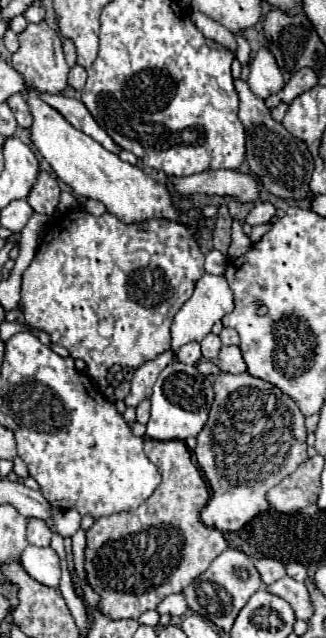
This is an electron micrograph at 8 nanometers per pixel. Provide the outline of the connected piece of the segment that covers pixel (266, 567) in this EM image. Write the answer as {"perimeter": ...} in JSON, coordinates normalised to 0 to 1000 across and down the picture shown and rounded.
{"perimeter":[[[794,875],[794,878],[782,878],[782,890],[801,900],[807,915],[831,915],[831,912],[844,912],[844,909],[874,903],[874,887],[862,881],[837,878],[837,875]]]}

